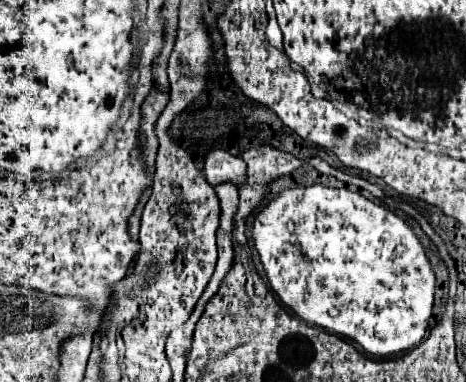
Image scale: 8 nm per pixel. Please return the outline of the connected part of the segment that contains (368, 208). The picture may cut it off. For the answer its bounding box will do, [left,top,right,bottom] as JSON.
[252,186,436,358]

